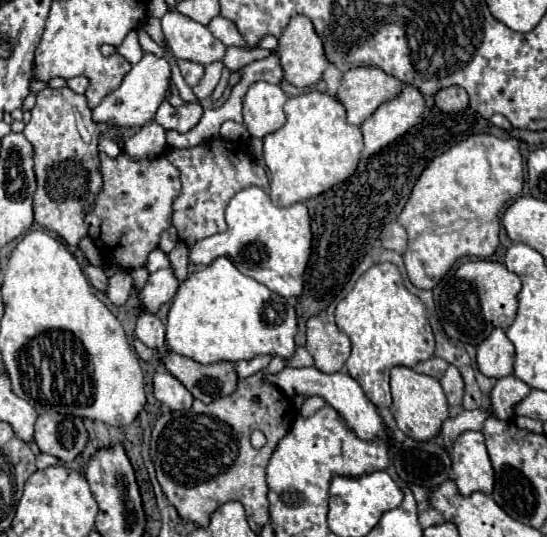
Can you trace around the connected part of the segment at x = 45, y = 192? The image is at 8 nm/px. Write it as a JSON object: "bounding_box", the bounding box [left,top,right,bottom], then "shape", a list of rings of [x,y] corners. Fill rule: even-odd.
{"bounding_box":[24,88,110,294],"shape":[[[44,88],[38,92],[36,98],[36,106],[32,108],[32,118],[24,128],[24,136],[34,144],[36,148],[36,178],[38,178],[38,190],[34,196],[34,218],[38,224],[42,224],[44,228],[56,232],[66,244],[68,248],[74,252],[76,260],[82,264],[90,284],[98,290],[106,294],[108,288],[108,276],[102,268],[92,266],[86,262],[86,258],[82,258],[80,250],[78,250],[78,242],[80,238],[84,238],[88,234],[88,226],[84,224],[84,212],[92,206],[96,194],[102,188],[102,176],[100,176],[100,158],[98,158],[98,134],[110,130],[108,124],[94,124],[92,116],[90,116],[90,108],[86,102],[84,94],[76,94],[70,88]]]}

